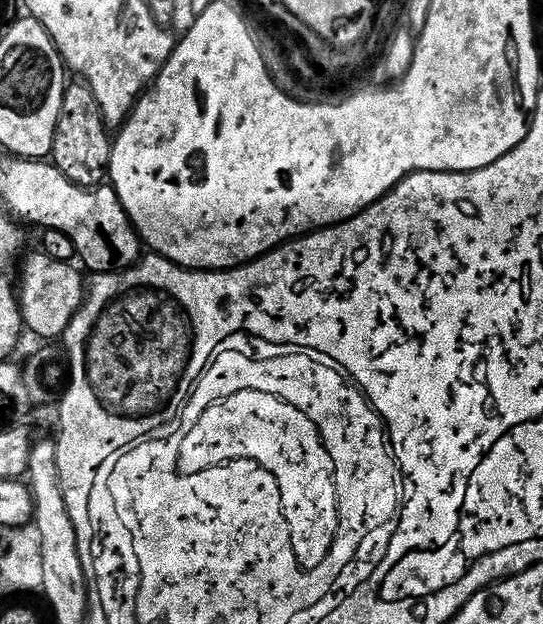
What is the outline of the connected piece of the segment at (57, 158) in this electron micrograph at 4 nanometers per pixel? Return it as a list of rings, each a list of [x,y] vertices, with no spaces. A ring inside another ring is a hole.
[[[84,81],[66,85],[63,96],[63,112],[59,116],[59,124],[55,132],[55,144],[51,155],[52,165],[67,176],[76,186],[97,188],[106,181],[109,173],[109,157],[113,151],[110,131],[101,115],[99,100],[91,92]]]

